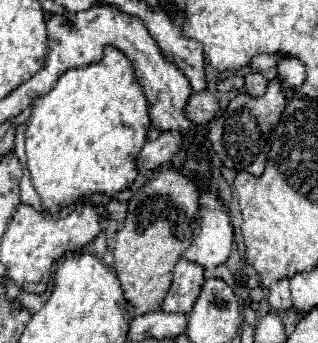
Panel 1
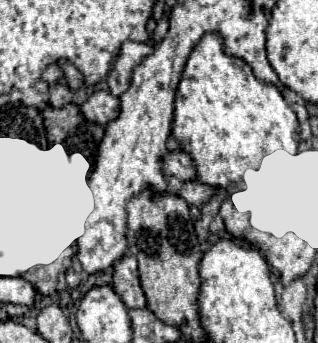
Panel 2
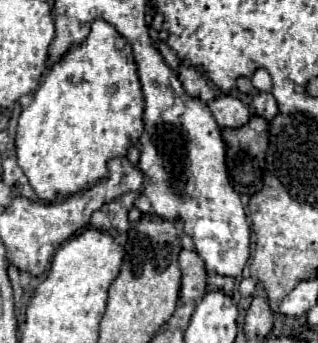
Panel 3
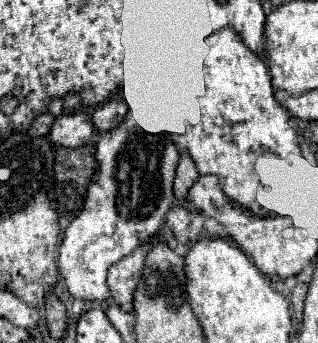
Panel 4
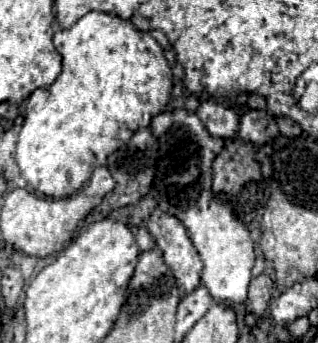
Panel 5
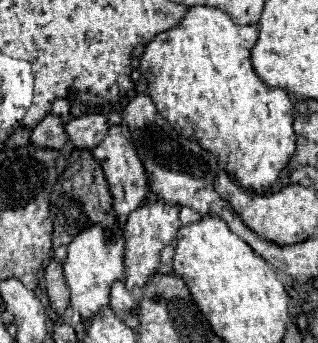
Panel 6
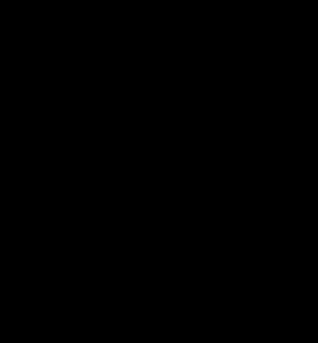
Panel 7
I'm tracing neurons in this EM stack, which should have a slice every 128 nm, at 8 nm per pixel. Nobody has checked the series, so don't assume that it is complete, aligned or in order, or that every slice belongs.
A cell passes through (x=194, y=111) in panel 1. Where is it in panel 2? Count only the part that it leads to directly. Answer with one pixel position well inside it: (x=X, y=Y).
(x=102, y=108)

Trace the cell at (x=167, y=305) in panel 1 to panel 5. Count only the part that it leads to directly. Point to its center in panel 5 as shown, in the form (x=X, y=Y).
(x=169, y=234)

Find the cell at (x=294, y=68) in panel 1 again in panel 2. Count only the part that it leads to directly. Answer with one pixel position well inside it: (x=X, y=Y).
(x=52, y=74)

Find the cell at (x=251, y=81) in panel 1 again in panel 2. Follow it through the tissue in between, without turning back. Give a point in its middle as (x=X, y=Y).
(x=61, y=96)

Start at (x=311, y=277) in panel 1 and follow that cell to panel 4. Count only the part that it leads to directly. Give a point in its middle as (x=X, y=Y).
(x=3, y=303)

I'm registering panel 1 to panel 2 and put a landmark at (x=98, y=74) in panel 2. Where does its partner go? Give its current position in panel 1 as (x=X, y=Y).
(x=219, y=74)

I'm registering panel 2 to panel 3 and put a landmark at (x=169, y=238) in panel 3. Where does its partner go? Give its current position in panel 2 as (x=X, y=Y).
(x=148, y=238)

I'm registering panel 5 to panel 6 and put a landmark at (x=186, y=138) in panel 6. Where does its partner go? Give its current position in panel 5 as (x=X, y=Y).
(x=131, y=138)

